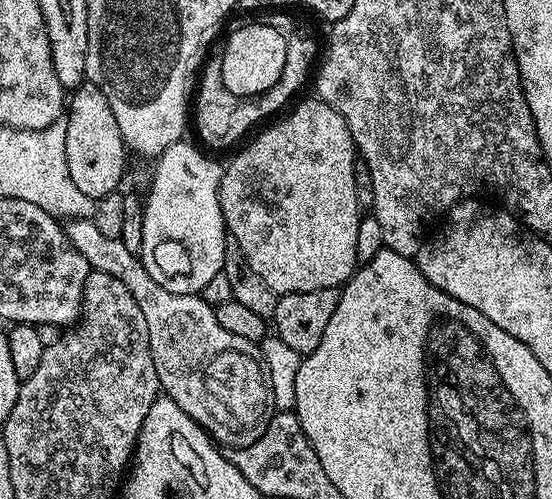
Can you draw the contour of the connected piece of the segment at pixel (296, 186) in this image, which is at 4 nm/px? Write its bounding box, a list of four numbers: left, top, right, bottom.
[220,99,362,295]

